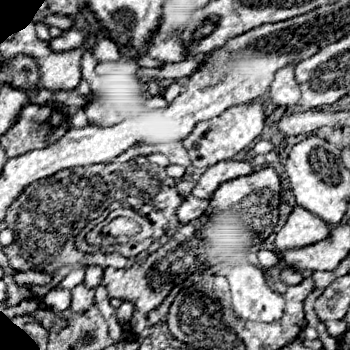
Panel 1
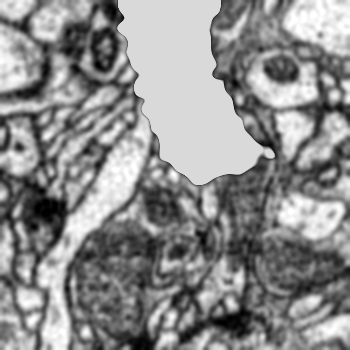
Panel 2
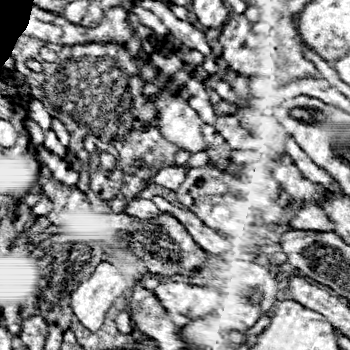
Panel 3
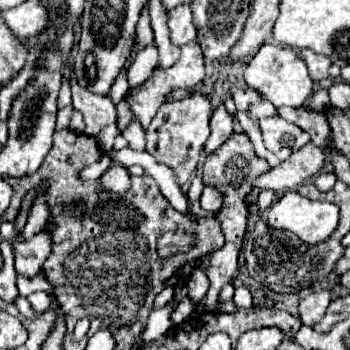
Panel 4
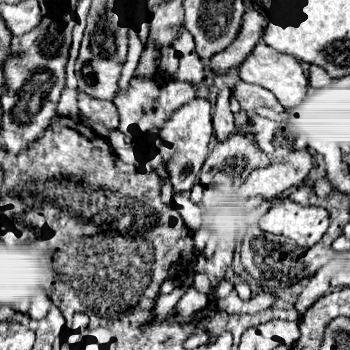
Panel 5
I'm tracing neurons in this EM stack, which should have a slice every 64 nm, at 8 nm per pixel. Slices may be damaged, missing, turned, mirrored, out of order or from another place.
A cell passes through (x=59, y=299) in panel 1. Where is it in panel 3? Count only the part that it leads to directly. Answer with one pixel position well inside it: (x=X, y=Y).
(x=35, y=133)

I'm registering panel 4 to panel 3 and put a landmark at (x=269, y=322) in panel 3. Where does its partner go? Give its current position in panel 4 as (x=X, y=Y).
(x=302, y=46)

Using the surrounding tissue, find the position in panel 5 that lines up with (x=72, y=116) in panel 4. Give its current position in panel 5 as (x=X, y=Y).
(x=72, y=108)

